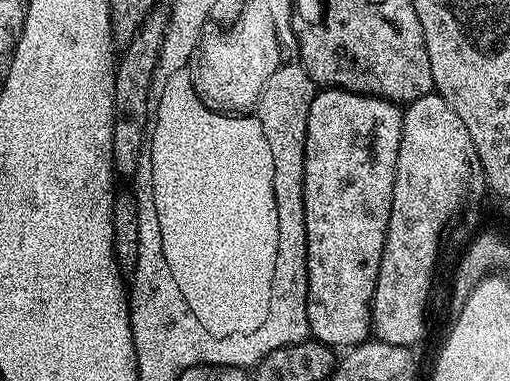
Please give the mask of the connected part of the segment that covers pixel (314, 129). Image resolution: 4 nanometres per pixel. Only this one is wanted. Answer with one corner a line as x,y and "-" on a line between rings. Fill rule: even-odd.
321,88
310,103
308,126
304,136
304,240
308,242
308,328
311,336
326,346
355,347
369,340
372,327
372,296
378,279
378,267
382,263
384,240
388,234
403,122
404,114
397,102
385,101
383,97
369,97
367,93
351,93
349,89

